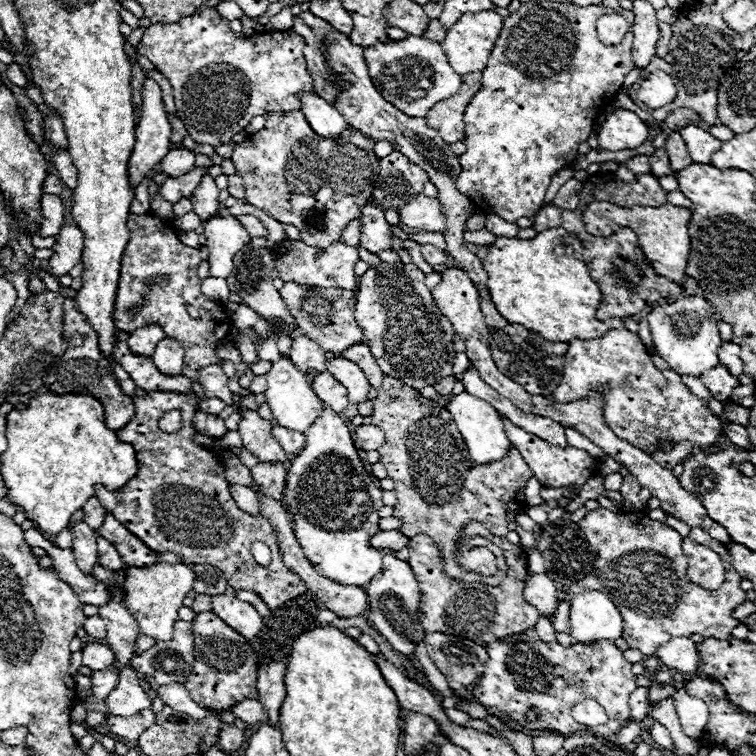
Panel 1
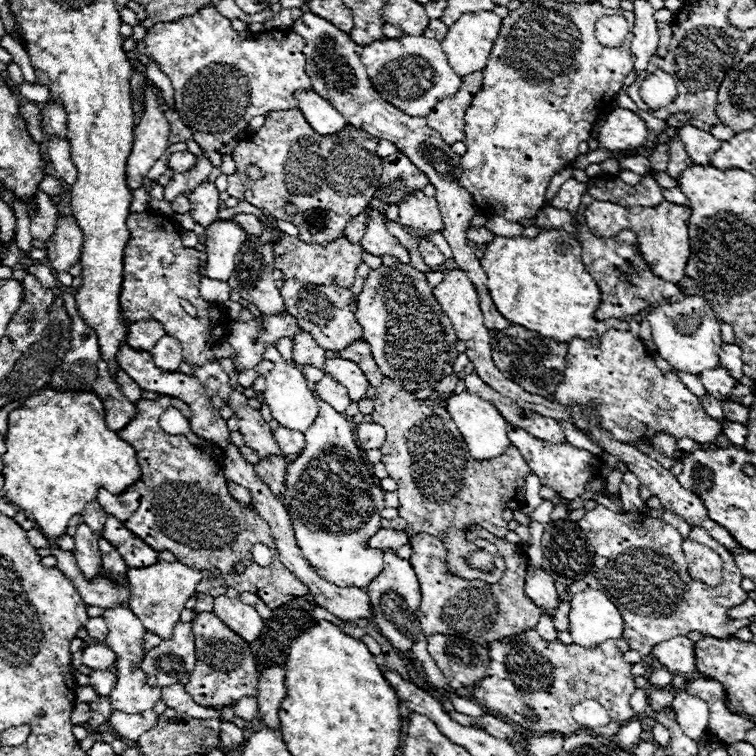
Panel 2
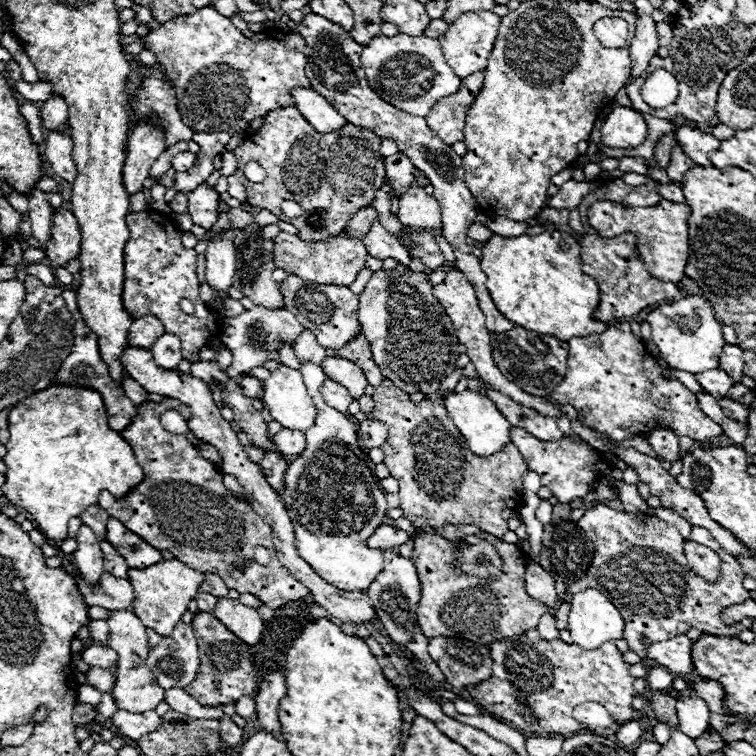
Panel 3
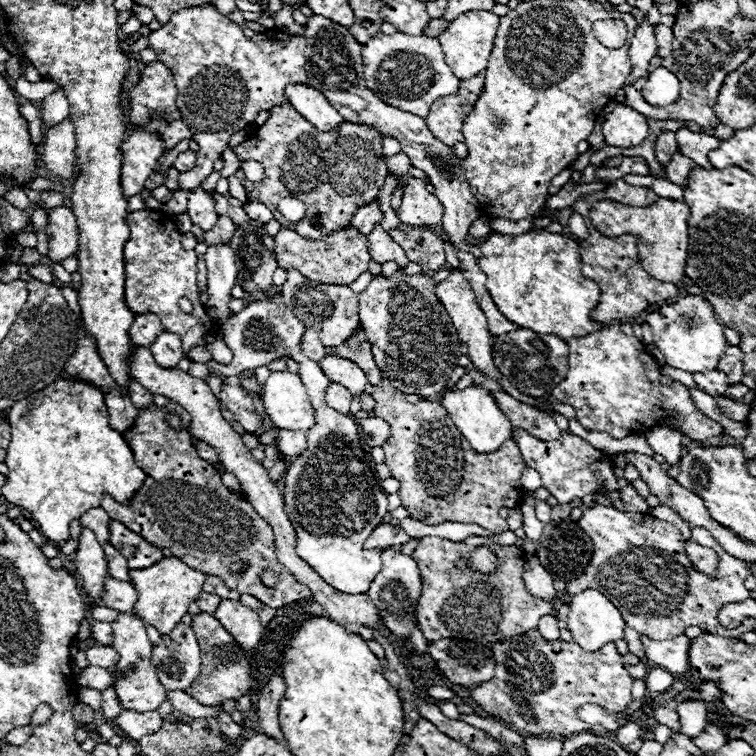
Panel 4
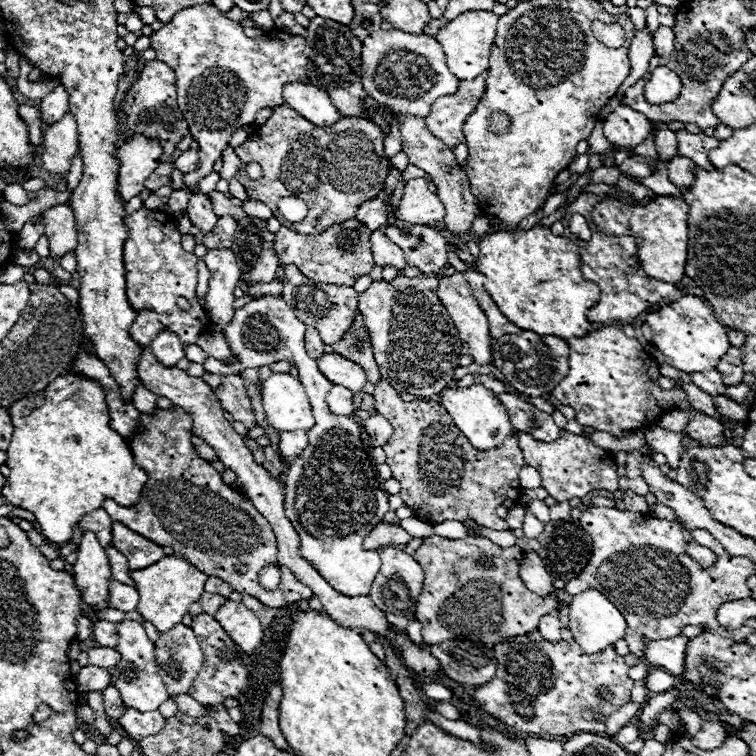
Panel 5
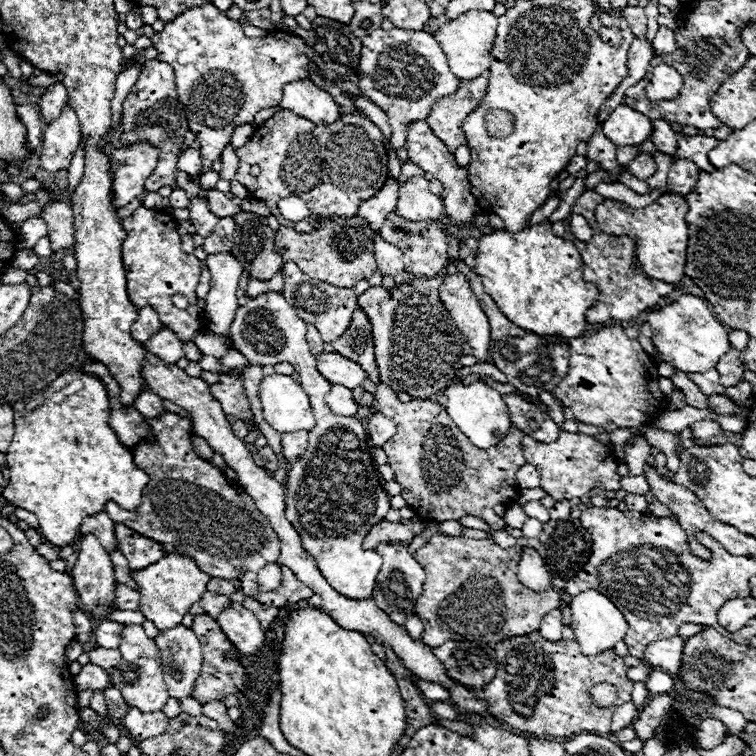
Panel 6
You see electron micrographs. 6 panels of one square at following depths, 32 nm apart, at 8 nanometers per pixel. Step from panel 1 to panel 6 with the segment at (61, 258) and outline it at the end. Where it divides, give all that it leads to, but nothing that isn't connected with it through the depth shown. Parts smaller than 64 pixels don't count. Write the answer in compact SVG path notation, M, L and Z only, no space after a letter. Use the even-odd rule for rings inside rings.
M52 202L40 212L40 218L48 226L48 238L50 238L52 252L74 248L74 244L76 244L76 240L74 240L74 216L72 216L72 208L68 204Z

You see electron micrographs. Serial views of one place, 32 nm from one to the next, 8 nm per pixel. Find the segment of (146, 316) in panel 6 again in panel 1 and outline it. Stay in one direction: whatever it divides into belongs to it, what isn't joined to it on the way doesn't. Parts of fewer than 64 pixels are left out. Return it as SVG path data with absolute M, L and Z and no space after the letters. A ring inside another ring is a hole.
M150 324L150 326L144 326L144 328L138 328L134 330L130 336L128 336L128 346L134 354L138 356L150 356L154 354L154 346L158 346L162 340L166 338L164 330L156 324Z

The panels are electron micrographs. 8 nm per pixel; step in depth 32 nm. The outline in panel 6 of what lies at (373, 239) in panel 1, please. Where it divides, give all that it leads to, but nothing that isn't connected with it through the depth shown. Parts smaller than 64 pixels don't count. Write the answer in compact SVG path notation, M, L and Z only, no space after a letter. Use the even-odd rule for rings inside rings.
M380 234L374 236L374 256L376 256L376 264L382 272L400 274L404 270L402 250L398 246L386 242Z

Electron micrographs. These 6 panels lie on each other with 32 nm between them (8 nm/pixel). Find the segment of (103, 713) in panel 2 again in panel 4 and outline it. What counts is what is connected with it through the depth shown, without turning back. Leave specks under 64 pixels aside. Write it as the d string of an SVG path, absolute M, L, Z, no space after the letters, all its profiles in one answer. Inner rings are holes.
M114 688L102 692L102 712L106 718L114 718L120 710L120 704L116 700L116 694L114 694Z

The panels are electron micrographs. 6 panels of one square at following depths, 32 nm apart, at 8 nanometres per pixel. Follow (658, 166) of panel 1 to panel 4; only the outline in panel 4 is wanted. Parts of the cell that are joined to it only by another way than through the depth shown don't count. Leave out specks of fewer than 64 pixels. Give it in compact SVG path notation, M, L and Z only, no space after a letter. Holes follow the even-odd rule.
M662 132L656 140L656 158L662 166L666 166L676 150L676 134L674 132Z

